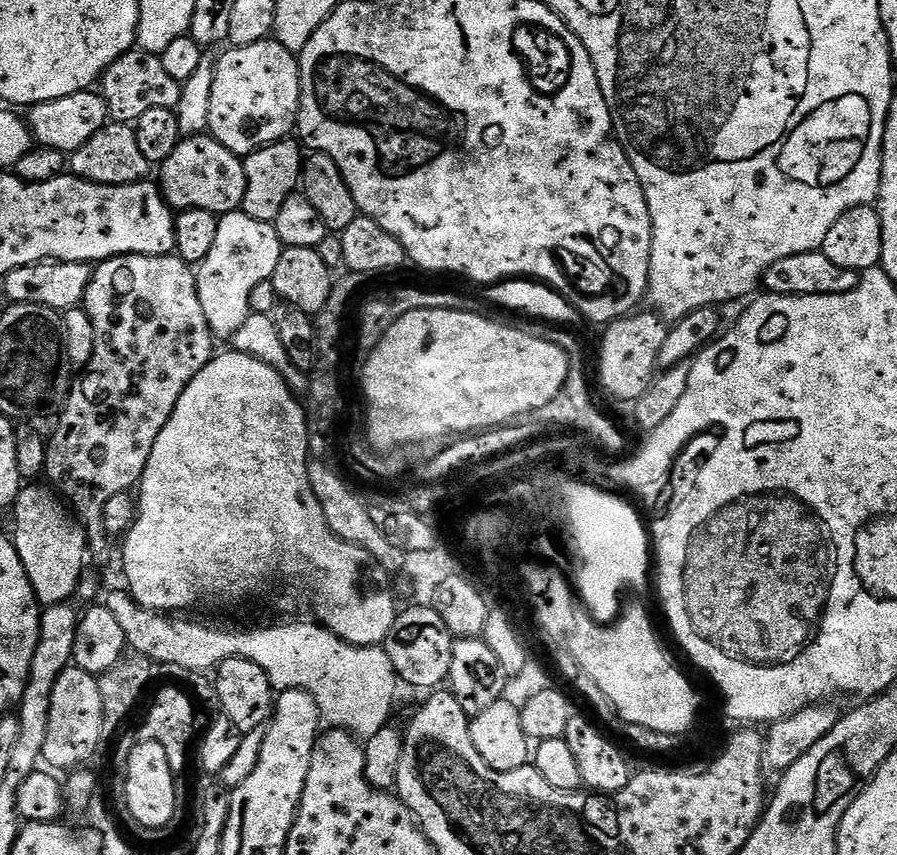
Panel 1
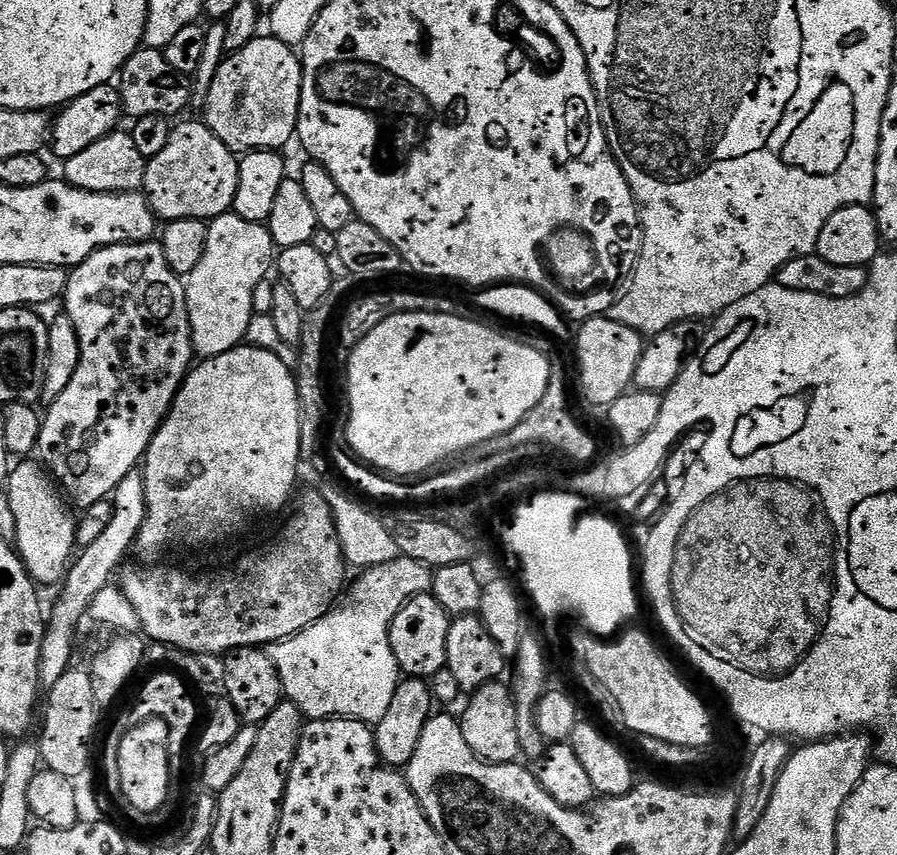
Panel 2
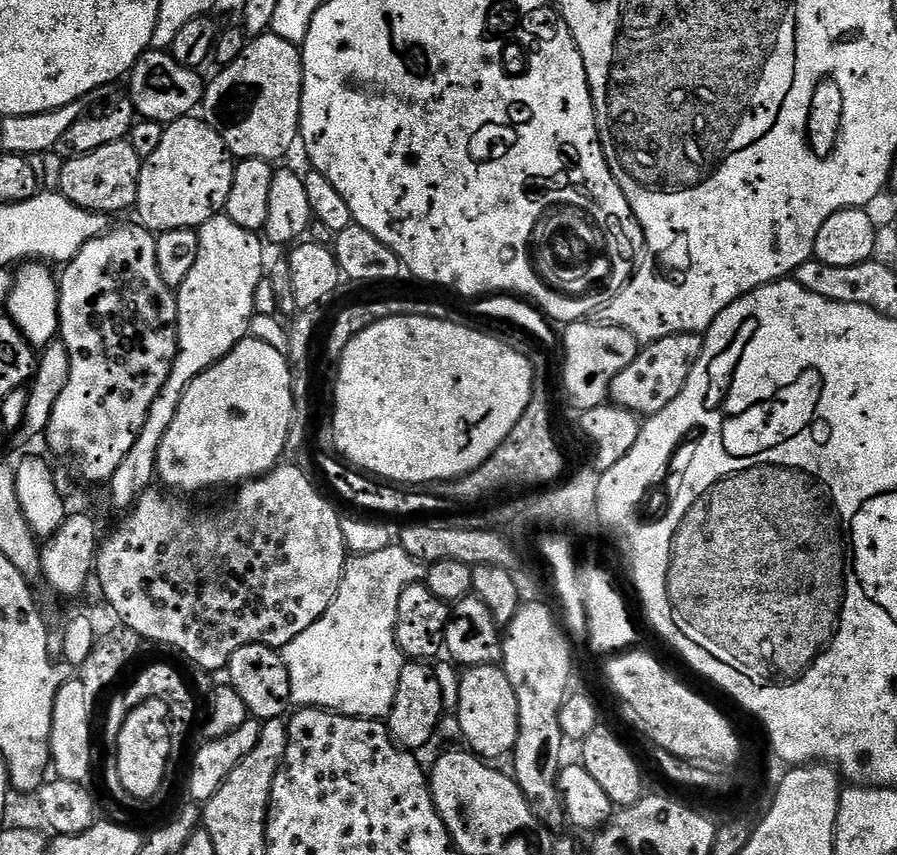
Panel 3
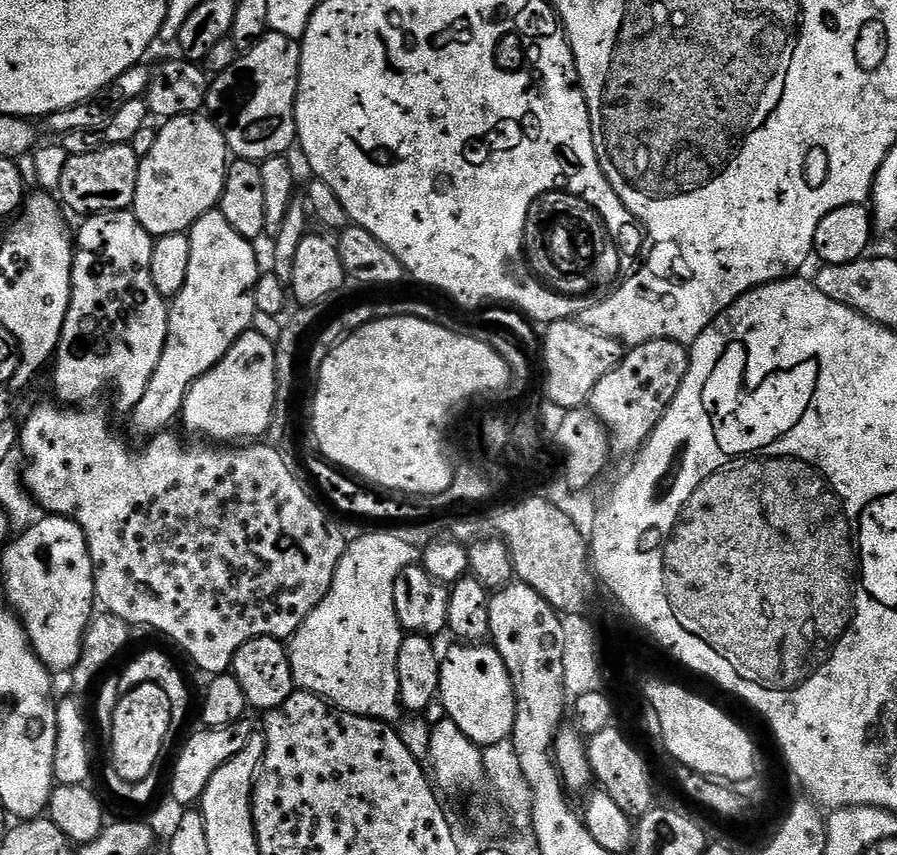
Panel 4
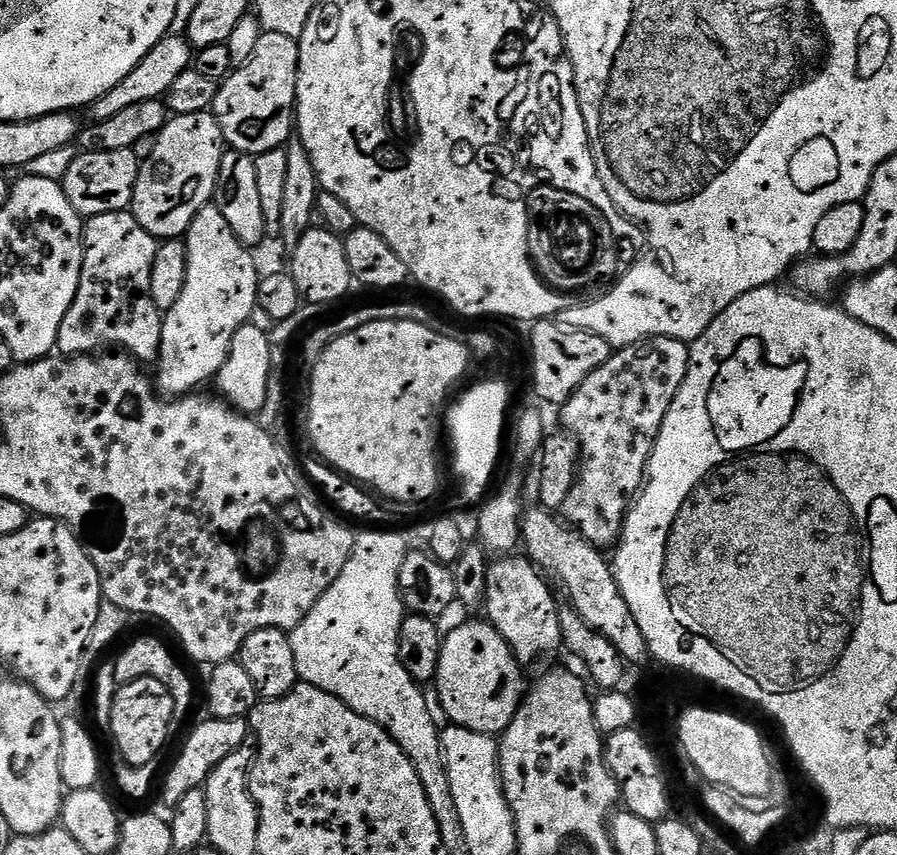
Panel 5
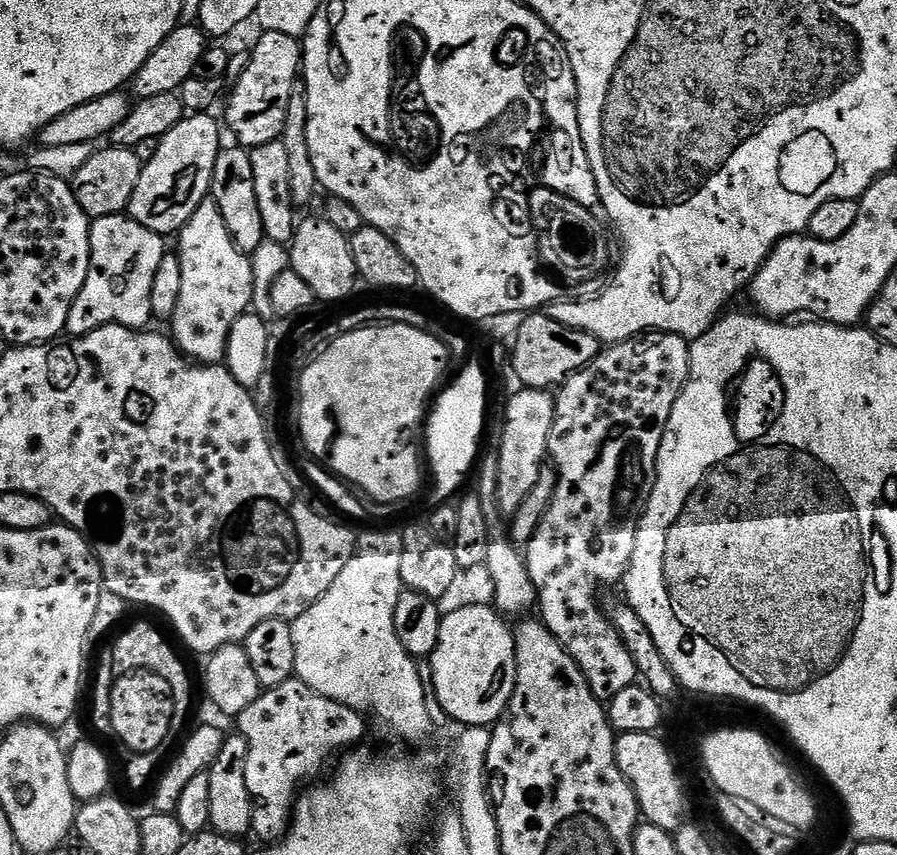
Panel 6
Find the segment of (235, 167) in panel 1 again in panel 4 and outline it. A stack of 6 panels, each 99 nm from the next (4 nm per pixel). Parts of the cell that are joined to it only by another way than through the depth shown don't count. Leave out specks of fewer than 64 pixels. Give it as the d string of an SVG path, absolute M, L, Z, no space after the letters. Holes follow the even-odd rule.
M197 114L163 121L150 154L140 157L138 186L130 211L153 238L187 232L202 214L219 205L229 163L228 143L215 119Z

